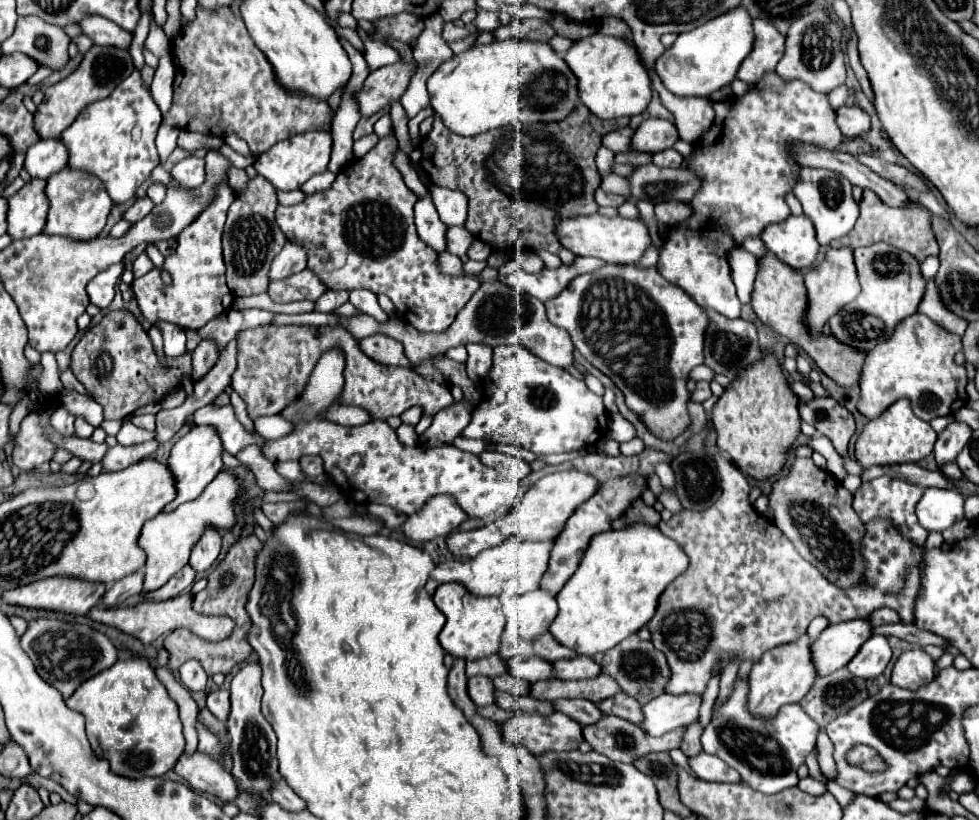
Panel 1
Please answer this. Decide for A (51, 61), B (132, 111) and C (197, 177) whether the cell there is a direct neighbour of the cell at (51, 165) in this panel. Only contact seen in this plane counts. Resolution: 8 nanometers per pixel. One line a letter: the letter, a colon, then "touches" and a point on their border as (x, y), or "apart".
A: apart
B: touches (65, 149)
C: apart

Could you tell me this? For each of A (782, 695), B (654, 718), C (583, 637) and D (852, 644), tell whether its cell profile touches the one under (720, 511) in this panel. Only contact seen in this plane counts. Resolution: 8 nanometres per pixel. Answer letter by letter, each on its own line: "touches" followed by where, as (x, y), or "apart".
A: touches (778, 645)
B: touches (682, 693)
C: touches (674, 578)
D: touches (847, 620)

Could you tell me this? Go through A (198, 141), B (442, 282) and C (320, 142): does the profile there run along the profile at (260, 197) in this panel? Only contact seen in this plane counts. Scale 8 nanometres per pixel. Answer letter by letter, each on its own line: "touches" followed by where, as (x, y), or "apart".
A: apart
B: touches (278, 224)
C: touches (268, 181)

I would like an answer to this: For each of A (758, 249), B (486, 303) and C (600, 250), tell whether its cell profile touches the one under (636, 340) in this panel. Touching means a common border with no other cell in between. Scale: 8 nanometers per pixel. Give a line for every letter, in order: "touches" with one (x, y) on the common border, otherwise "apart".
A: apart
B: touches (558, 326)
C: touches (621, 264)

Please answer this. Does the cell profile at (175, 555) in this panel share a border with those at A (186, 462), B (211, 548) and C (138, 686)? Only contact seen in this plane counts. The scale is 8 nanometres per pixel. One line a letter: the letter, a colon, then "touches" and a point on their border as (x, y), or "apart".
A: touches (193, 498)
B: touches (201, 535)
C: apart

